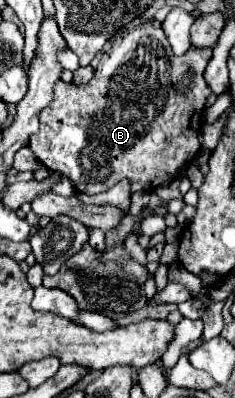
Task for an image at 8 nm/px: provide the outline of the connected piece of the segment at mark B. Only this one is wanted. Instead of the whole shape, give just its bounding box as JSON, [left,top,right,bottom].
[29,20,211,194]

